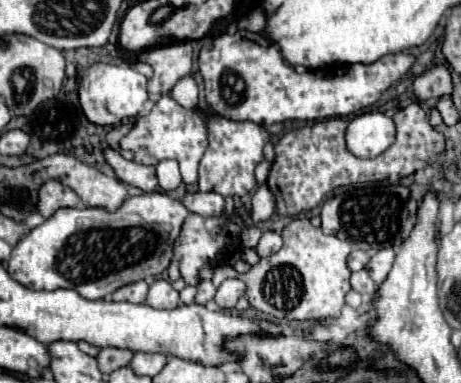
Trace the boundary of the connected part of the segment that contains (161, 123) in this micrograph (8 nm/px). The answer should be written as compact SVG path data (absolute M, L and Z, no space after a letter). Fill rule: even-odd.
M163 96L147 116L139 116L135 128L121 140L123 150L135 154L135 162L145 166L157 166L165 158L173 158L181 166L185 184L197 182L197 166L207 150L207 126L195 110L179 106L173 98Z

